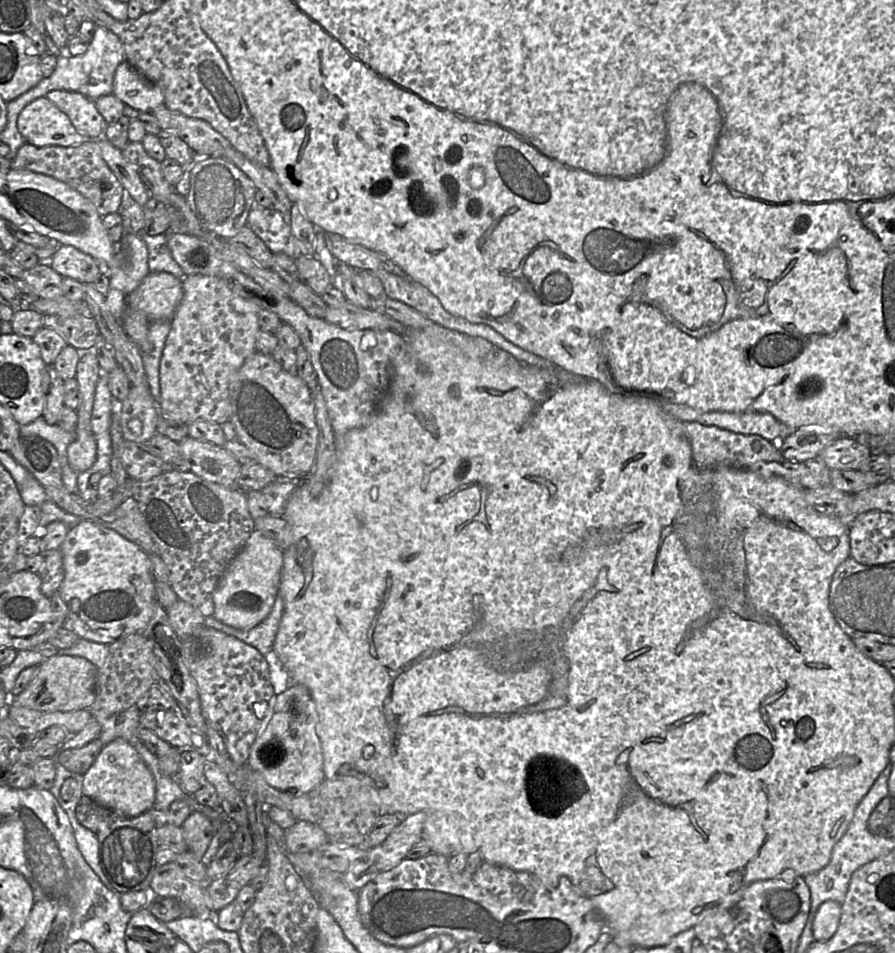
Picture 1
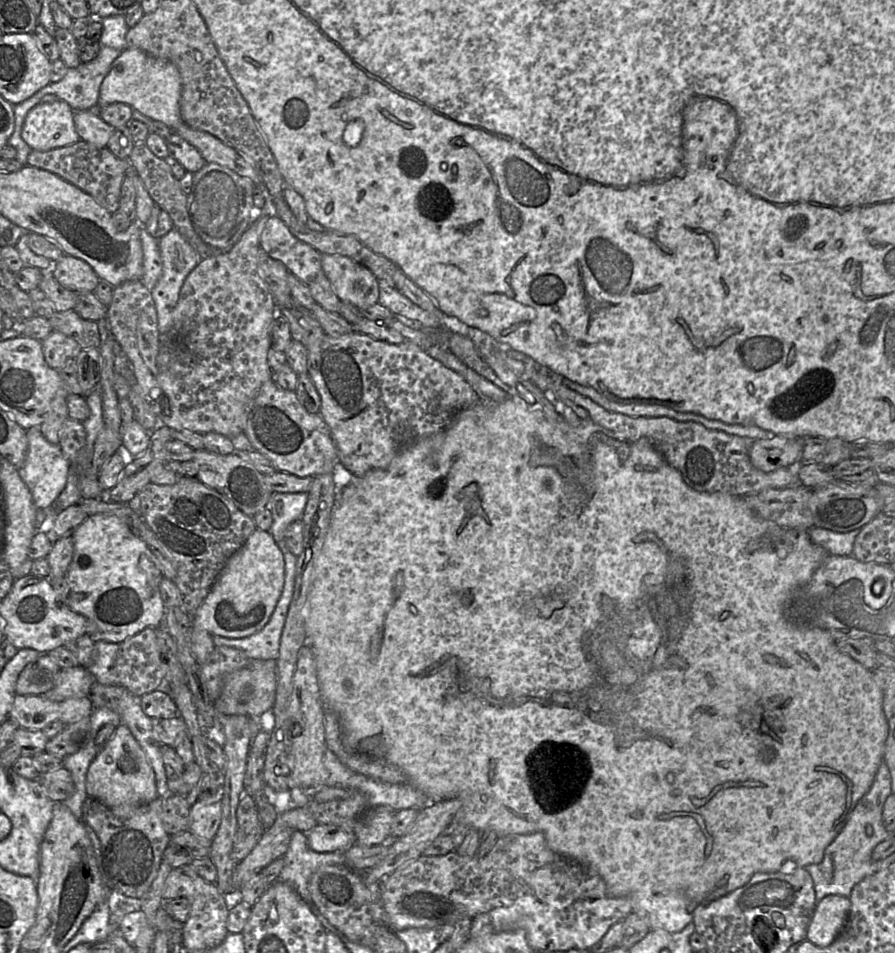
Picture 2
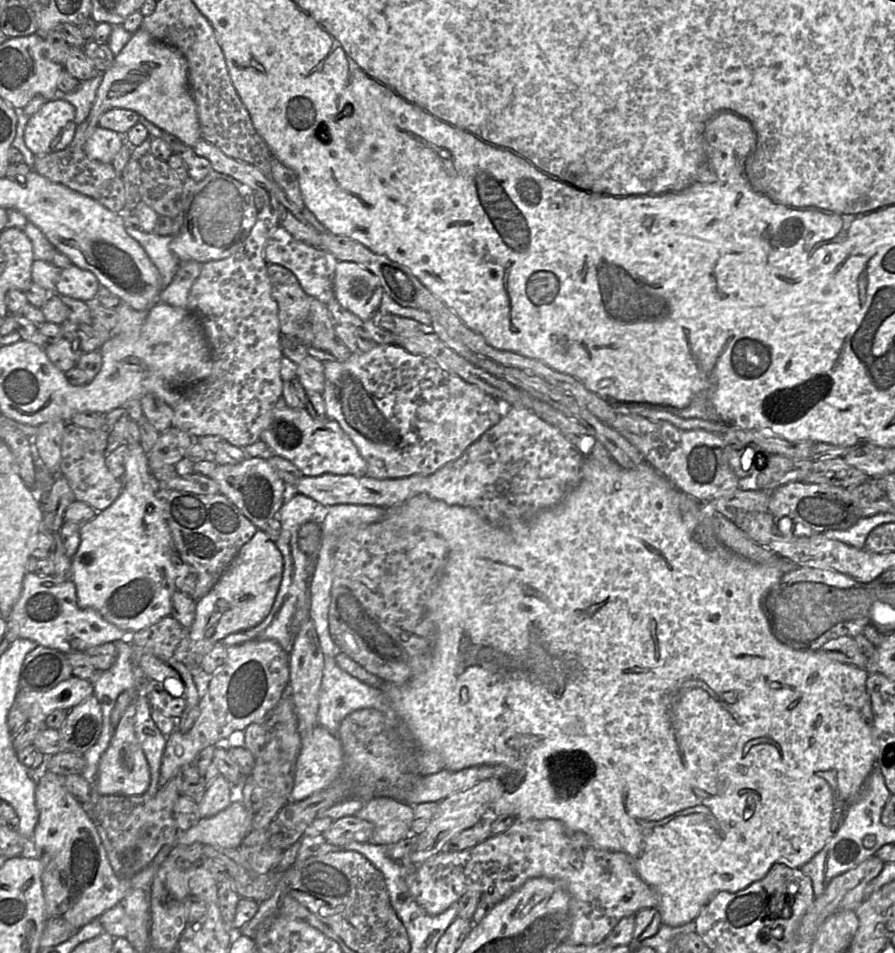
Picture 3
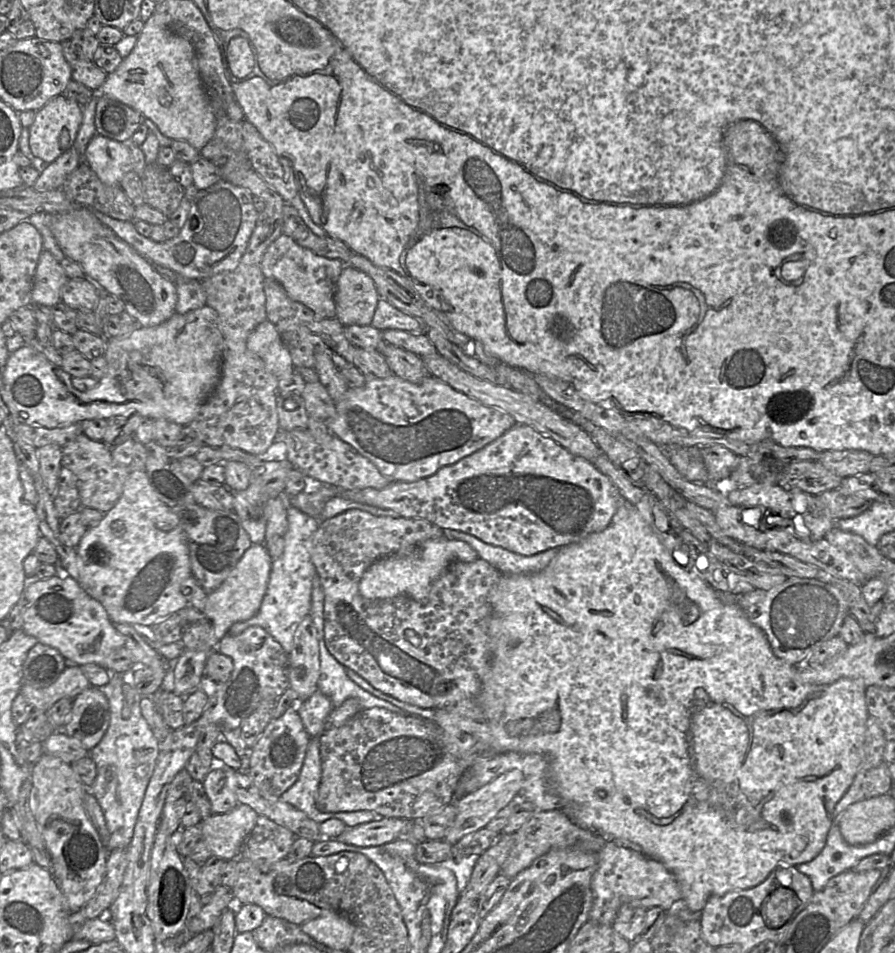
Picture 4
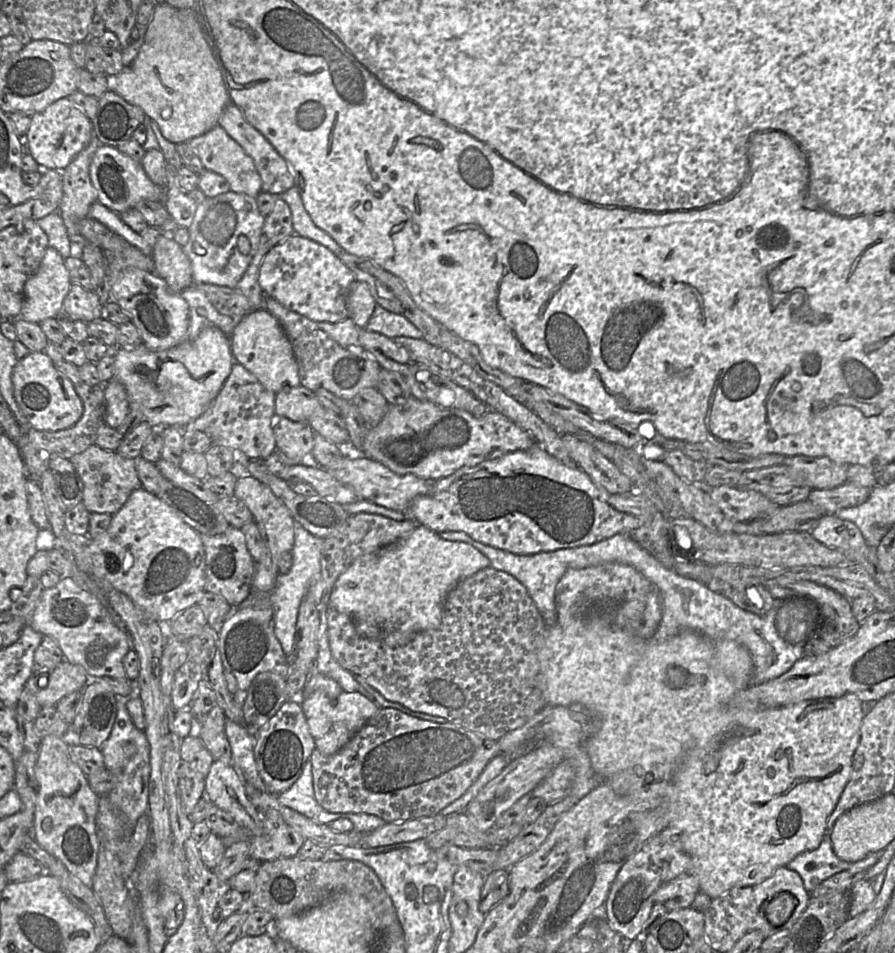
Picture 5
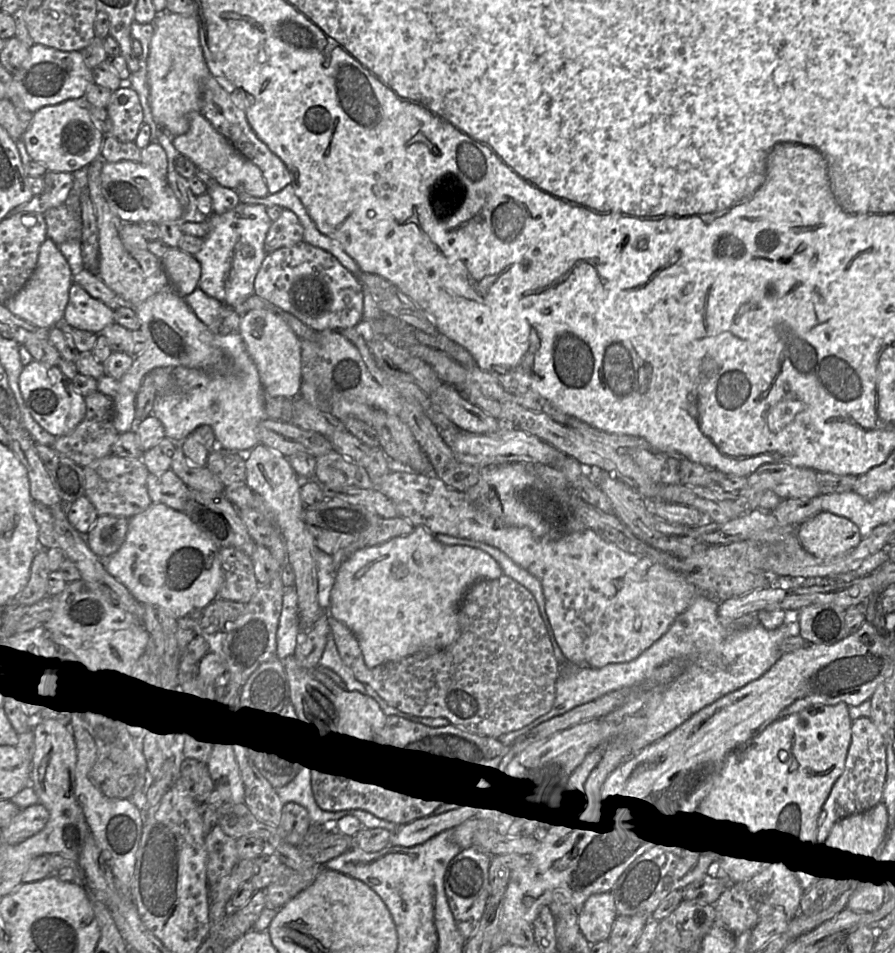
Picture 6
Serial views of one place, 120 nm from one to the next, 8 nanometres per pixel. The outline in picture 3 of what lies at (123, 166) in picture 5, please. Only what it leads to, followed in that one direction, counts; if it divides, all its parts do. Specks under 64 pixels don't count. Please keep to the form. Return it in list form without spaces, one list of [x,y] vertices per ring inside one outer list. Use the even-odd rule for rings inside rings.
[[[97,126],[86,140],[83,150],[92,159],[112,163],[125,142],[125,135]]]

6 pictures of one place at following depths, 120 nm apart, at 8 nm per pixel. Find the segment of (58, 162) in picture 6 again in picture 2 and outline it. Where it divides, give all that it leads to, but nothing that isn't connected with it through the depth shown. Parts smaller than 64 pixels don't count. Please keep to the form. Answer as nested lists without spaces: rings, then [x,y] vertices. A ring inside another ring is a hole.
[[[64,100],[39,103],[24,121],[22,139],[32,150],[48,151],[80,140],[74,124],[74,110]]]

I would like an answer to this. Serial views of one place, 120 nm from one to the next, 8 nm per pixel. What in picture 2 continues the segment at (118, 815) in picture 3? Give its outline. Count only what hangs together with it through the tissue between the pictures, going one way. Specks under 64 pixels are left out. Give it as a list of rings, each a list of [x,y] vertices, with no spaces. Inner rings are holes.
[[[90,796],[85,799],[82,805],[83,818],[100,840],[99,868],[115,894],[142,898],[155,880],[171,837],[165,831],[161,819],[164,800],[158,796],[139,806],[129,818],[122,819],[116,817],[101,801]]]

